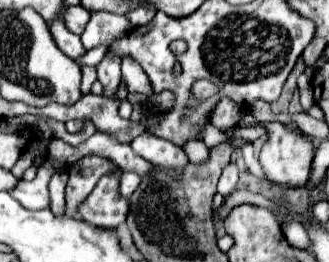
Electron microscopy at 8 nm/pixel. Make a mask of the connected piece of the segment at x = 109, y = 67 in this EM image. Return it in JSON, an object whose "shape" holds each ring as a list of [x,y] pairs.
{"shape":[[[108,50],[102,62],[96,66],[96,70],[98,70],[98,80],[104,84],[104,96],[114,96],[120,84],[120,56]]]}

